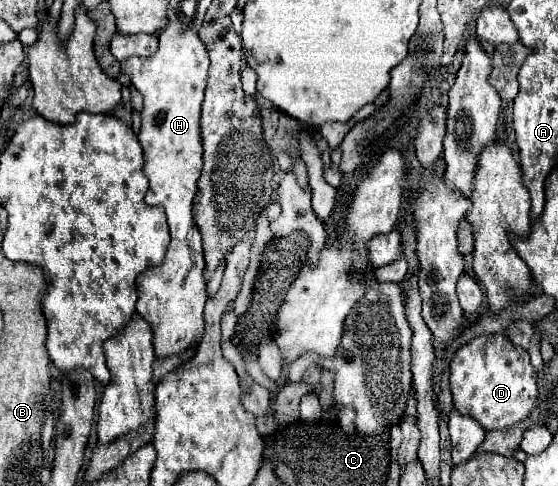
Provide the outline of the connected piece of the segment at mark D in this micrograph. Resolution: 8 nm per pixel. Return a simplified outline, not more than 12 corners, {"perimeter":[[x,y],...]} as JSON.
{"perimeter":[[504,334],[450,362],[454,408],[484,430],[526,420],[536,372]]}

